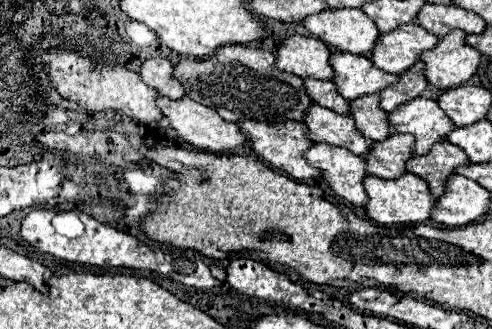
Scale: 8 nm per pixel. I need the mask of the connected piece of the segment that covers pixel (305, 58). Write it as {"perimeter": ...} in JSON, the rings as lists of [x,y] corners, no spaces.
{"perimeter":[[[288,36],[276,50],[276,68],[296,74],[300,78],[312,76],[318,80],[332,80],[332,66],[328,64],[330,50],[318,38]]]}

